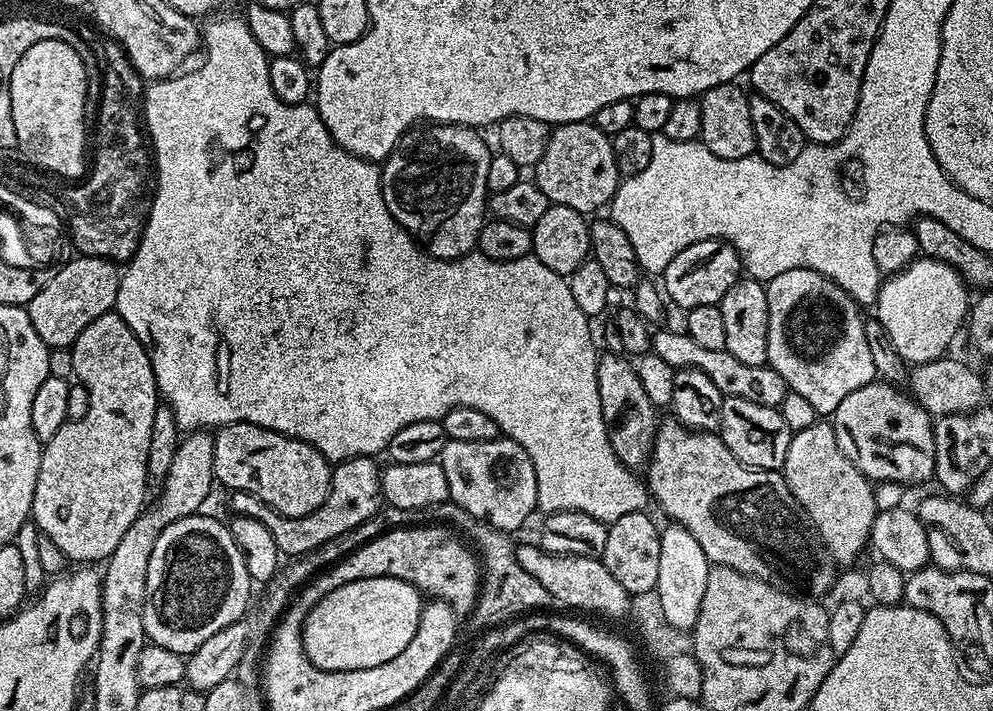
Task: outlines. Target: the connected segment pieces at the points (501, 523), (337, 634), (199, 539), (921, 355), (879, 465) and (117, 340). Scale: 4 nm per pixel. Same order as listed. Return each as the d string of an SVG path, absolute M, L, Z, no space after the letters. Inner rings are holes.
M507 438L490 442L449 440L438 459L446 470L449 497L462 510L470 510L474 518L512 534L537 511L534 466L518 442Z
M370 577L346 582L330 590L330 594L322 597L309 610L304 620L304 649L314 666L331 672L366 670L370 666L382 666L382 662L398 658L398 654L402 654L402 650L410 646L410 638L414 638L418 630L421 607L422 592L414 585L396 577Z
M197 514L170 522L158 542L154 542L154 554L150 554L150 566L146 570L146 606L144 607L144 635L151 643L166 650L187 654L198 650L206 638L218 634L235 620L245 619L248 599L252 596L254 582L248 576L246 562L232 537L231 527L212 516Z
M927 258L913 260L885 280L888 281L874 296L874 316L886 330L894 350L902 354L904 363L909 366L941 359L970 315L969 285L953 268L946 266L946 262Z
M873 382L854 390L854 394L846 394L846 398L838 402L838 410L832 413L830 423L838 438L842 454L846 454L846 458L850 458L850 462L854 462L857 470L869 480L873 482L889 480L895 484L911 486L911 484L920 484L923 480L931 481L935 477L933 417L899 387Z
M115 310L102 314L102 318L94 318L94 322L78 334L70 351L75 379L90 394L90 410L86 418L64 424L62 430L43 445L31 519L69 561L104 562L146 507L144 495L150 491L146 454L150 450L150 430L158 407L158 389L147 350Z

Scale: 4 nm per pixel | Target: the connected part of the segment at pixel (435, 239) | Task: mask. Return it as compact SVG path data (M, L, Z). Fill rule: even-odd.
M429 123L425 132L417 131L415 134L409 134L396 145L387 160L383 161L380 168L380 185L382 186L382 198L390 210L390 214L395 218L404 229L412 235L412 239L420 245L423 251L429 256L439 260L457 260L466 255L467 252L473 251L480 243L480 231L486 223L486 197L489 195L486 186L486 170L490 170L490 162L494 155L493 149L488 149L488 144L483 140L481 133L475 128L464 128L461 124L433 124Z

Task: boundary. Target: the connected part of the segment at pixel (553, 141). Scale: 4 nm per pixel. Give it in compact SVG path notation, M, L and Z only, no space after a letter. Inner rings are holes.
M586 120L555 125L548 134L546 154L542 154L534 169L534 183L551 203L570 206L582 214L596 212L603 204L605 207L621 179L610 137L598 130L596 123Z

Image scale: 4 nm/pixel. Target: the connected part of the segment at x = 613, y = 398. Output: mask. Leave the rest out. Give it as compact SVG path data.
M607 351L597 359L598 398L602 398L602 418L606 422L606 430L614 454L618 454L622 466L633 470L644 470L647 469L652 458L652 443L656 441L658 419L656 420L656 408L652 405L652 396L644 389L644 384L631 363L635 364L627 355L616 355Z

